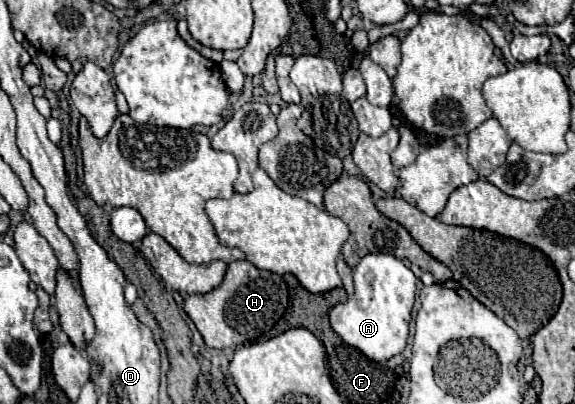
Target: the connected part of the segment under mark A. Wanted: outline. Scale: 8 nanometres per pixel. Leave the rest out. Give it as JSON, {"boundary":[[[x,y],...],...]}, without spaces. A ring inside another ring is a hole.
{"boundary":[[[366,255],[354,267],[354,295],[330,311],[332,329],[372,361],[386,361],[406,347],[416,295],[414,273],[394,255]]]}

